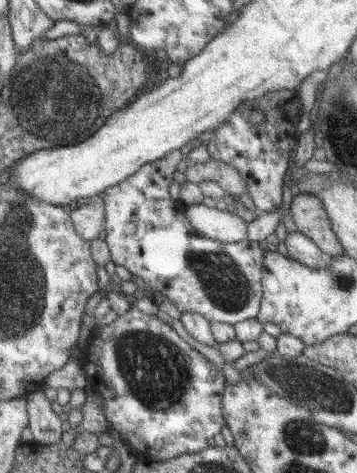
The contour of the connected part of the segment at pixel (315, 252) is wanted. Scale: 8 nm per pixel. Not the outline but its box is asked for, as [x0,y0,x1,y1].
[284,230,331,268]

